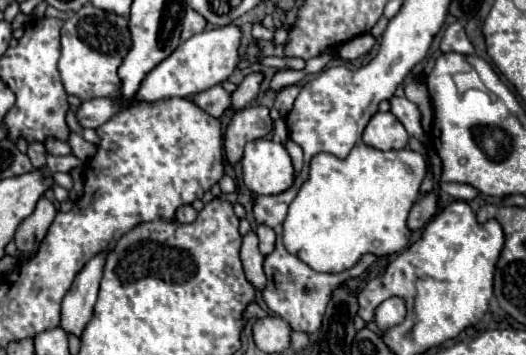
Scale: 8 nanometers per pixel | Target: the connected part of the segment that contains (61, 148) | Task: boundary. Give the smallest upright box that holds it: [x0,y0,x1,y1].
[45,139,71,155]

